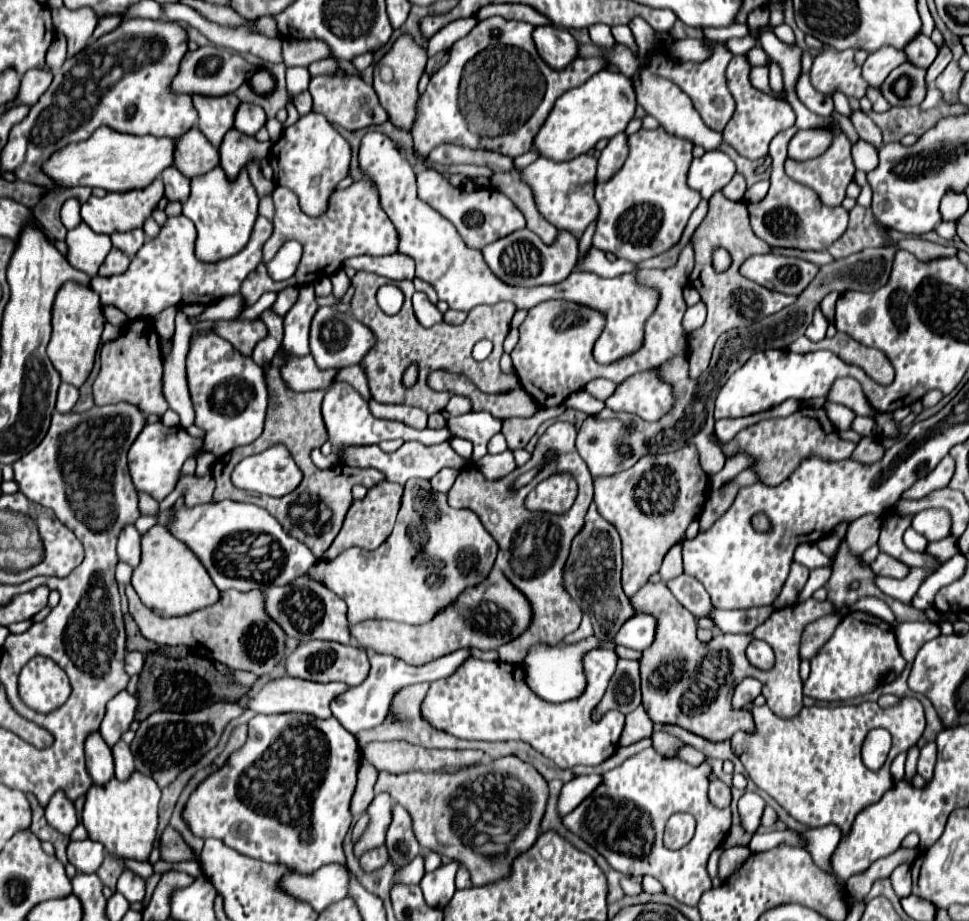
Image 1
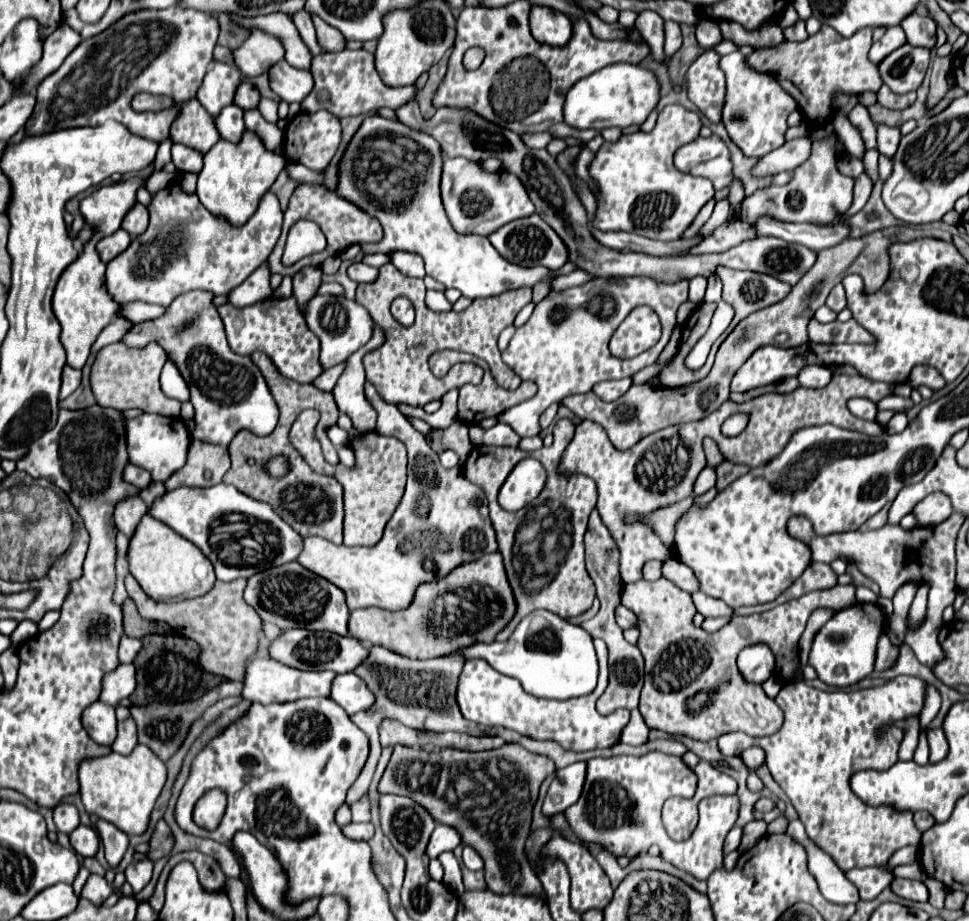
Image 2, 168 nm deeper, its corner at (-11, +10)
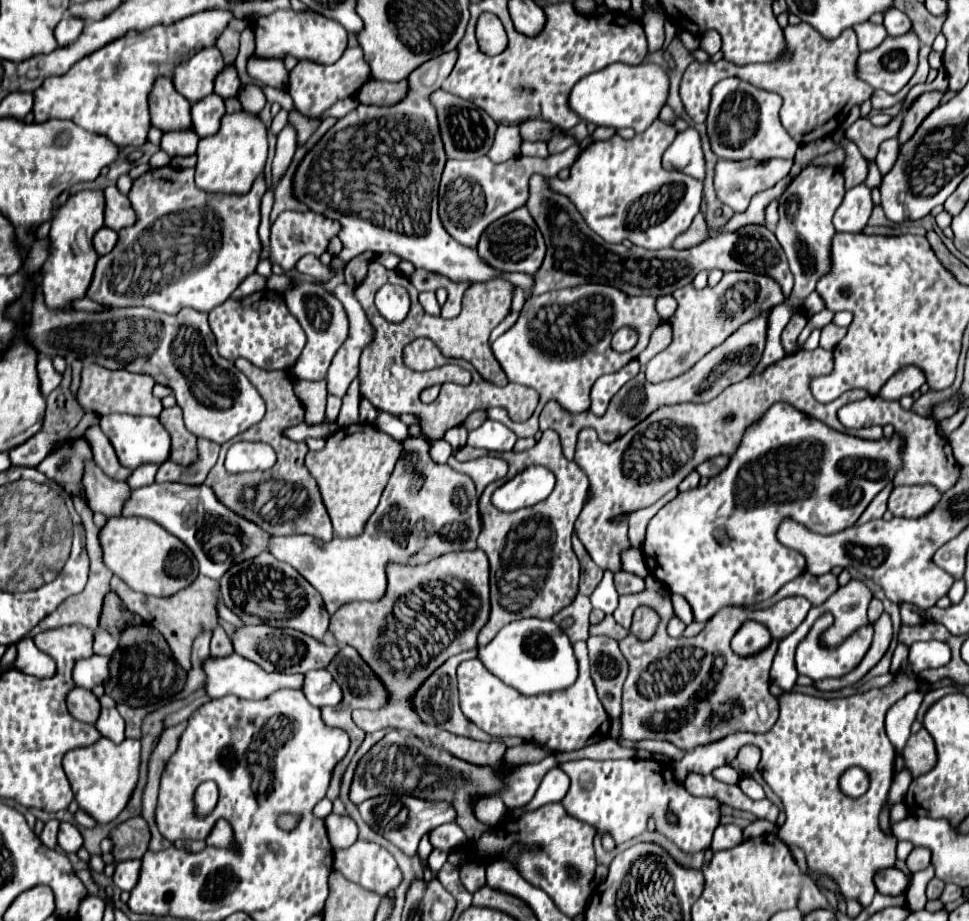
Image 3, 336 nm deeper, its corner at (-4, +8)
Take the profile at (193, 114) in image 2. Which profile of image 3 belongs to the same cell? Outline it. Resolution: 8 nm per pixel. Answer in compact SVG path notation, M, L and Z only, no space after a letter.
M158 76L148 94L150 120L156 128L164 130L186 130L192 128L192 120L188 114L190 102L176 92L172 80L166 76Z

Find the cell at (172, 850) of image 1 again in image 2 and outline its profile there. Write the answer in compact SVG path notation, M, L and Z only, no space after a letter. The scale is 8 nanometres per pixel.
M159 820L157 826L155 826L155 832L153 832L153 838L151 838L151 850L149 850L149 858L151 860L159 860L163 856L169 856L171 850L173 850L173 832L171 828L167 826L165 820Z

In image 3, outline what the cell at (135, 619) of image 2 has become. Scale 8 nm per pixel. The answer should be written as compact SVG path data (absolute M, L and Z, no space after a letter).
M108 592L104 596L104 606L100 614L100 628L110 632L114 638L120 636L120 630L126 626L126 620L122 618L122 600L116 592Z

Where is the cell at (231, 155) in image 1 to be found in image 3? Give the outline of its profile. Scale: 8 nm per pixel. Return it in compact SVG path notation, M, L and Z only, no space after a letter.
M208 94L206 98L198 100L190 108L192 128L200 138L216 134L220 128L220 118L224 116L224 100L218 94Z

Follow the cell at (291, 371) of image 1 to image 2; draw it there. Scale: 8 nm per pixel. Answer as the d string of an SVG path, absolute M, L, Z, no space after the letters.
M293 296L287 300L267 298L247 308L235 308L231 304L223 304L217 310L219 316L223 318L227 340L233 352L245 356L253 352L265 352L285 378L301 384L311 384L315 378L323 374L323 364L319 362L319 340L307 328L305 318Z

